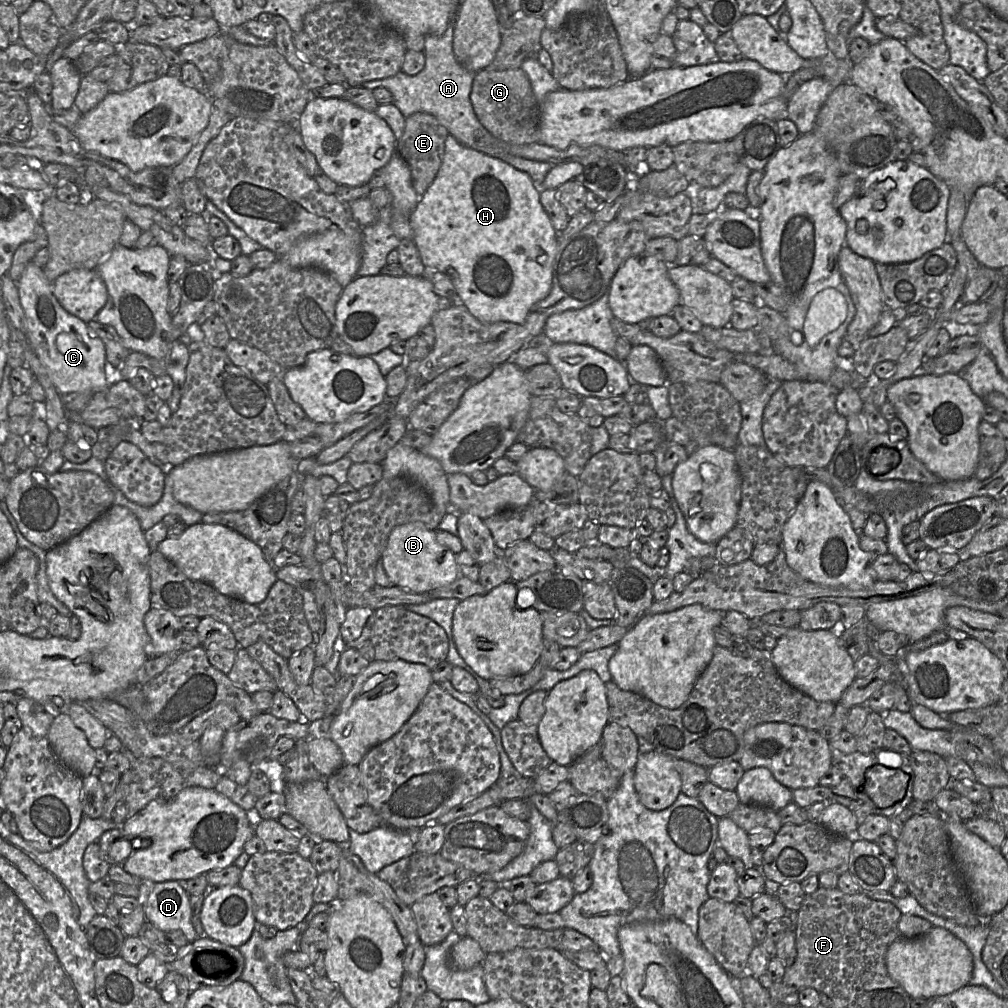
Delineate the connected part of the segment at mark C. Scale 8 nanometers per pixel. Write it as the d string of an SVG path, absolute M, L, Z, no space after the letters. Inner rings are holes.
M30 262L16 282L19 299L26 319L26 336L36 352L40 362L46 367L59 394L74 392L97 393L109 384L105 375L106 350L103 341L89 329L87 323L67 312L53 293L53 284L45 277L43 268Z

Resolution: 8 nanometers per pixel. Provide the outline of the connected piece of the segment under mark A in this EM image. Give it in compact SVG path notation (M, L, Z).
M454 22L450 23L446 31L440 36L425 36L423 51L425 66L418 74L408 75L399 72L389 78L365 82L361 86L371 90L377 87L386 88L393 95L392 103L401 111L404 117L407 118L416 112L425 112L435 116L448 129L449 134L462 145L498 158L516 169L526 172L530 175L534 184L541 188L547 173L554 164L514 156L499 148L500 140L483 127L474 112L470 93L475 73L467 71L456 60L453 52L453 35Z

